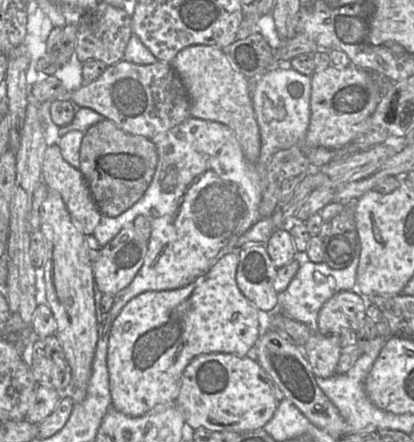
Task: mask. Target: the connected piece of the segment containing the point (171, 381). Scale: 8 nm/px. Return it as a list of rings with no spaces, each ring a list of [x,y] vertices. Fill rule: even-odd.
[[[232,251],[187,286],[143,292],[122,308],[112,323],[107,350],[112,407],[134,418],[145,415],[157,405],[176,404],[184,370],[199,355],[226,353],[254,358],[253,347],[264,329],[264,316],[237,286],[238,261],[238,252]]]

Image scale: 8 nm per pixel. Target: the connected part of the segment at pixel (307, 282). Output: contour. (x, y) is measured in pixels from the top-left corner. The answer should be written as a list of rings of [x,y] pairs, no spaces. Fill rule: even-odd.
[[[357,236],[356,253],[351,264],[341,270],[330,268],[325,262],[313,263],[311,261],[300,264],[295,277],[287,289],[278,293],[278,308],[290,318],[315,328],[319,312],[324,303],[341,291],[355,290],[357,287],[357,270],[360,260],[361,246]]]

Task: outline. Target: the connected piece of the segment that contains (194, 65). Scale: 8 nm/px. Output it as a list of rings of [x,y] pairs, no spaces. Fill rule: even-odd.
[[[191,45],[180,50],[171,65],[186,88],[191,117],[220,122],[231,128],[245,158],[250,163],[256,163],[260,155],[261,138],[252,105],[251,83],[232,65],[225,51],[211,45]]]

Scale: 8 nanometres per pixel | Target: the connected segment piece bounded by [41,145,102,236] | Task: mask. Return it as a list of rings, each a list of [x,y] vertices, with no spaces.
[[[59,145],[48,146],[41,167],[42,182],[57,191],[81,232],[92,235],[102,214],[95,204],[88,184],[79,169],[67,163]]]

